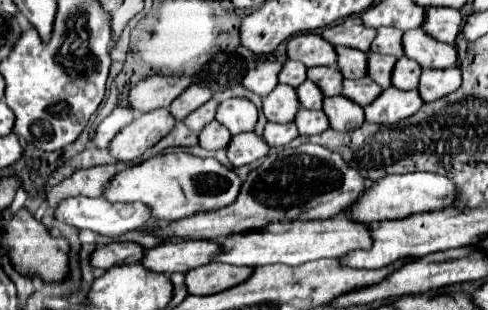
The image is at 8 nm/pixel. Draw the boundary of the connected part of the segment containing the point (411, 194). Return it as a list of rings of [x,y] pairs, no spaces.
[[[412,172],[412,174],[390,174],[386,178],[376,180],[362,196],[360,200],[348,210],[348,216],[354,218],[356,222],[362,224],[372,224],[372,222],[382,222],[382,220],[400,220],[408,218],[412,214],[420,212],[434,212],[434,210],[444,210],[456,202],[456,188],[452,186],[452,180],[446,176],[436,176],[430,172]]]

